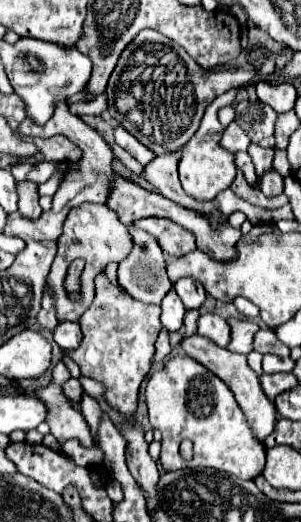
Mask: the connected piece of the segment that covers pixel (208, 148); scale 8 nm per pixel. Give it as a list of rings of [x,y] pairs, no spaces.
[[[267,59],[263,63],[262,67],[259,68],[259,74],[256,76],[256,80],[254,80],[254,82],[245,84],[240,88],[234,88],[230,90],[228,94],[222,94],[220,98],[216,98],[216,100],[208,106],[208,110],[206,110],[206,114],[204,114],[204,118],[202,118],[200,128],[198,128],[198,130],[196,130],[196,134],[188,140],[188,144],[184,146],[182,156],[180,156],[180,162],[178,162],[178,176],[180,176],[180,184],[182,184],[182,188],[184,188],[184,190],[186,190],[192,198],[196,198],[196,200],[212,200],[212,198],[216,198],[216,194],[218,194],[220,190],[226,190],[226,188],[232,184],[232,180],[236,178],[234,154],[232,154],[230,150],[222,148],[222,144],[220,144],[220,138],[222,138],[224,126],[218,122],[216,112],[218,112],[218,108],[232,104],[232,102],[234,102],[236,92],[240,89],[246,88],[250,85],[255,85],[256,82],[258,83],[258,81],[261,81],[264,76],[271,74],[274,69],[275,61]]]

